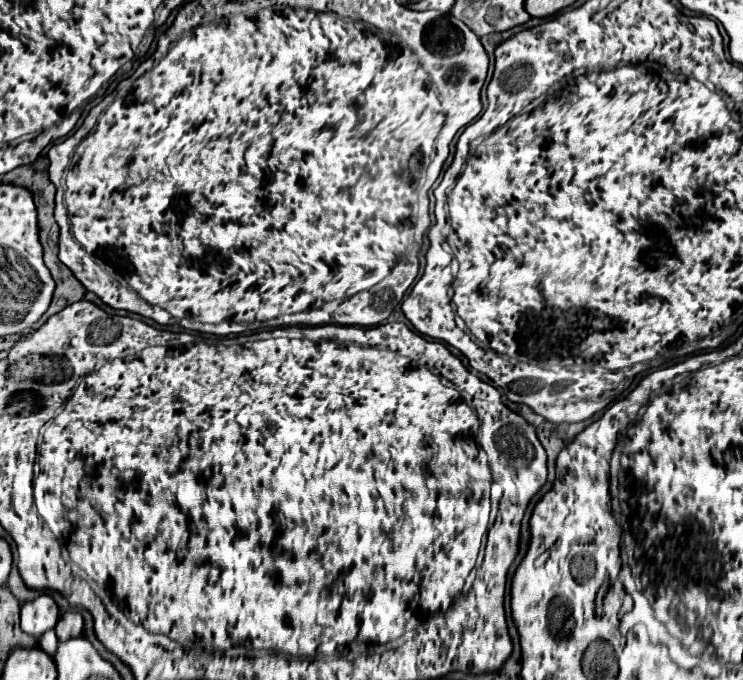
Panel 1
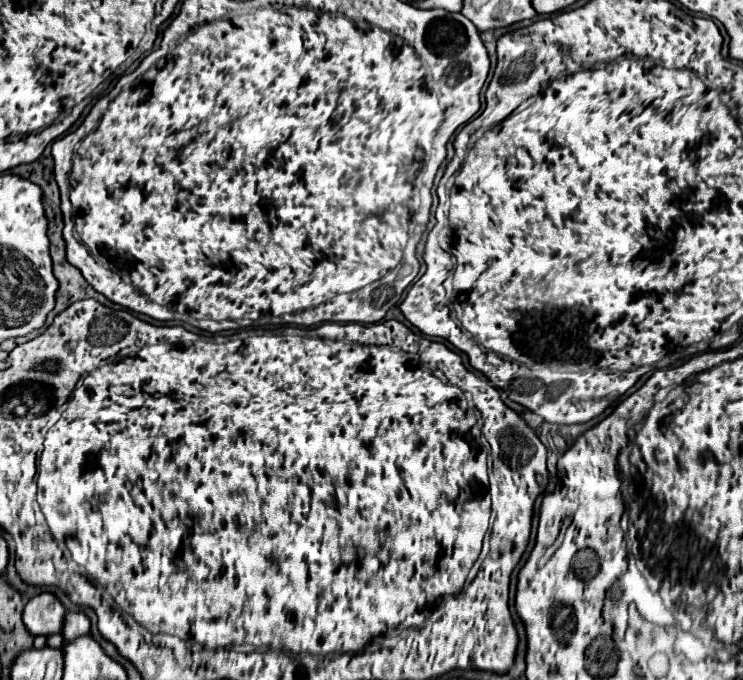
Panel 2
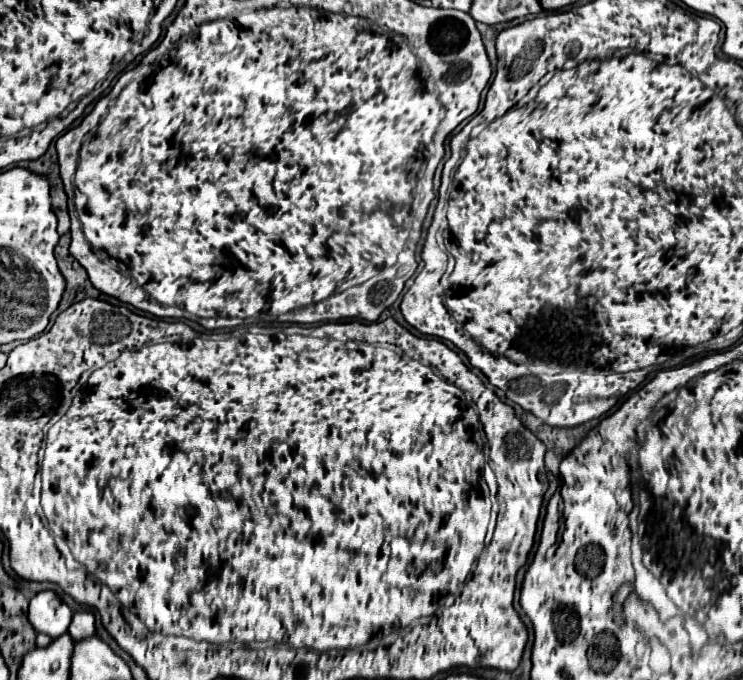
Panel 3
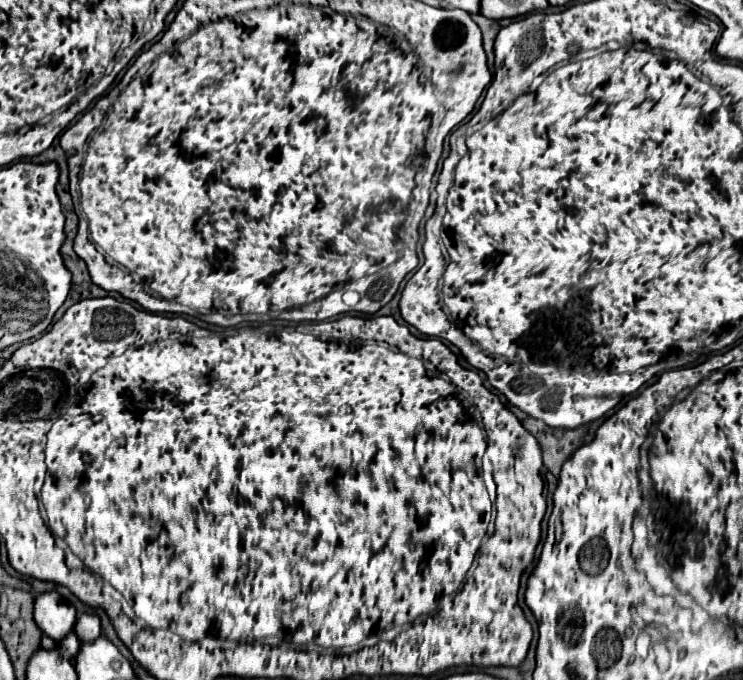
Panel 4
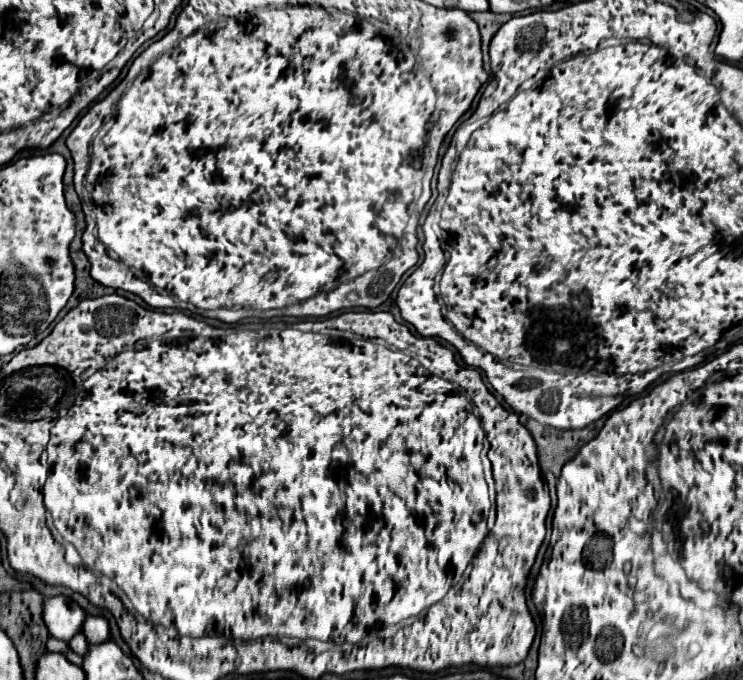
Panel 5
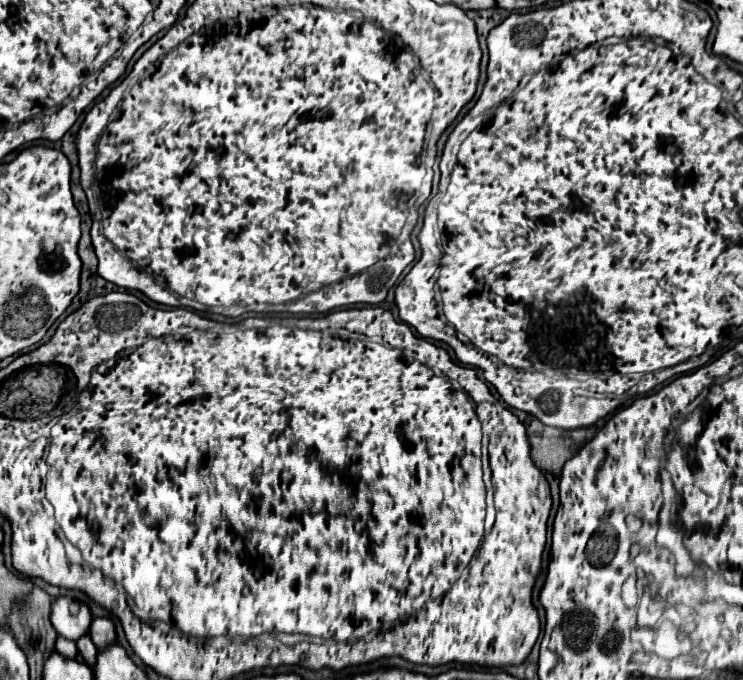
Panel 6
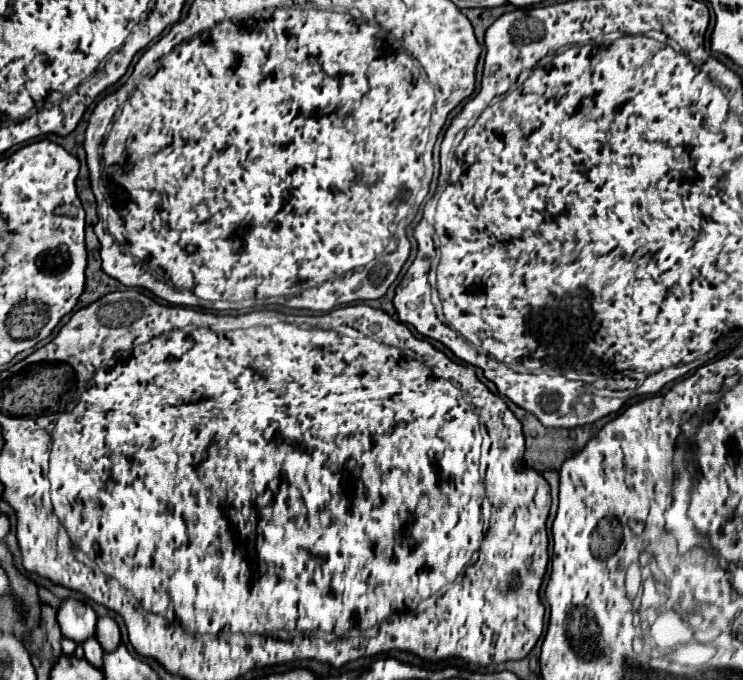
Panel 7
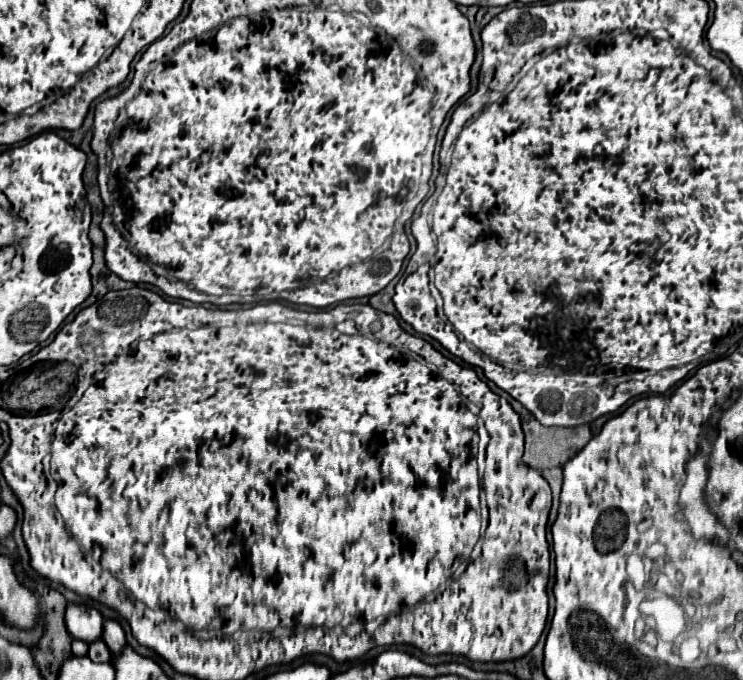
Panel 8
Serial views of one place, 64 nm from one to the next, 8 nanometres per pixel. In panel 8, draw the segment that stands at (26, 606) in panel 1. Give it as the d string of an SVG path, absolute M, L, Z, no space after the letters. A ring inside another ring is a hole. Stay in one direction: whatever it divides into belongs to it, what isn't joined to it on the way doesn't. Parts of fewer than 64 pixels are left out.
M68 604L64 612L64 624L72 638L90 644L102 636L104 618L96 608L88 608L84 604Z

